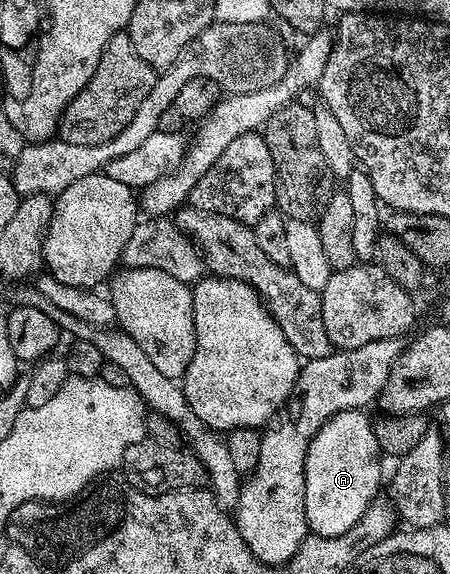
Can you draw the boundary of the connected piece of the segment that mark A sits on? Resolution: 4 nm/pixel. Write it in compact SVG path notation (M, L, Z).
M363 410L338 412L309 442L303 467L303 501L308 529L316 536L345 534L379 494L381 453L372 417L367 414Z

